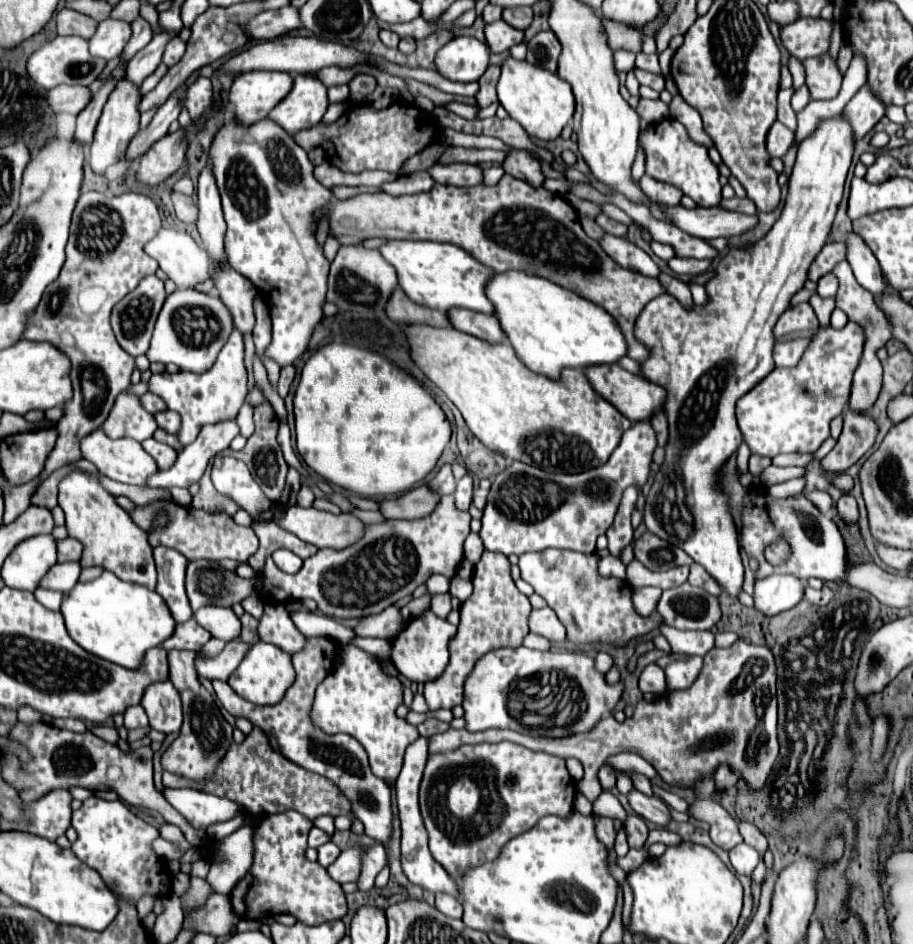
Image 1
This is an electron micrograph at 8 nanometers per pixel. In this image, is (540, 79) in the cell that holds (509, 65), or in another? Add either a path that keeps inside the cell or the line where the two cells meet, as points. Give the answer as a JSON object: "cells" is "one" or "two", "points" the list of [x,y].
{"cells":"one","points":[[519,73],[535,83]]}

